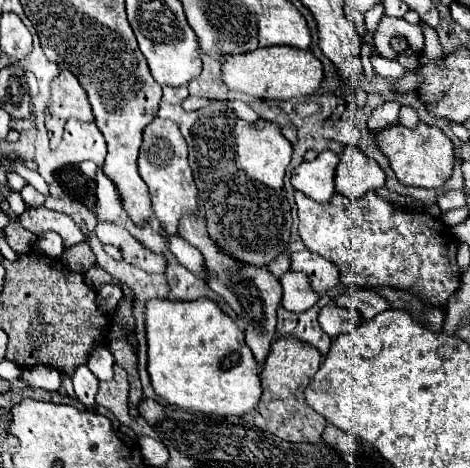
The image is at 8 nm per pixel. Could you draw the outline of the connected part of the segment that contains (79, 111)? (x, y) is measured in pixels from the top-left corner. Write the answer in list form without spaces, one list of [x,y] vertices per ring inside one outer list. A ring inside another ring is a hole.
[[[62,70],[52,84],[52,98],[46,110],[46,126],[50,132],[60,132],[68,118],[94,122],[86,90],[78,84],[78,78],[72,72]]]

